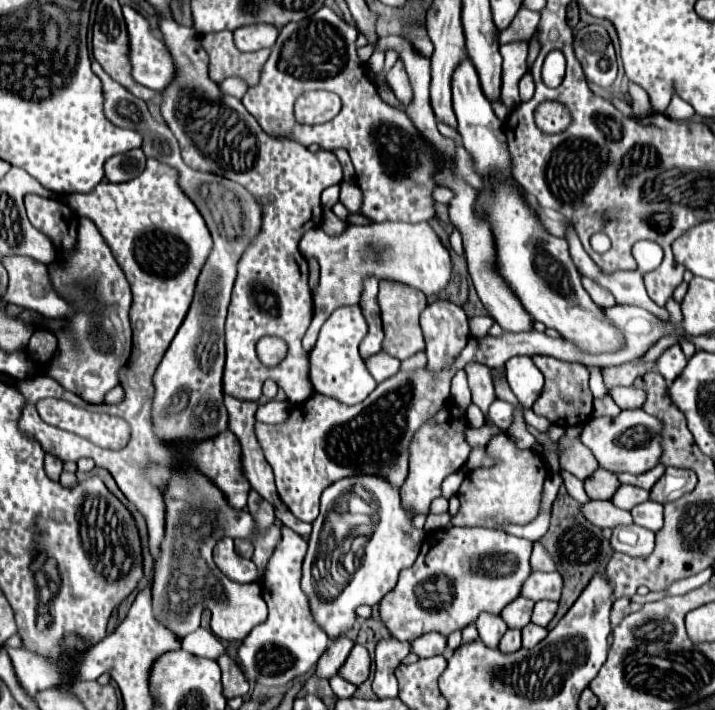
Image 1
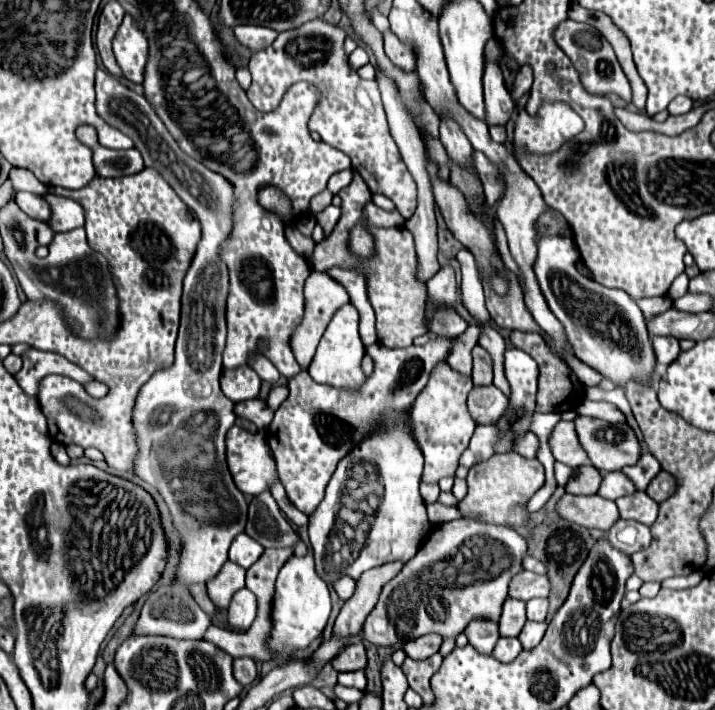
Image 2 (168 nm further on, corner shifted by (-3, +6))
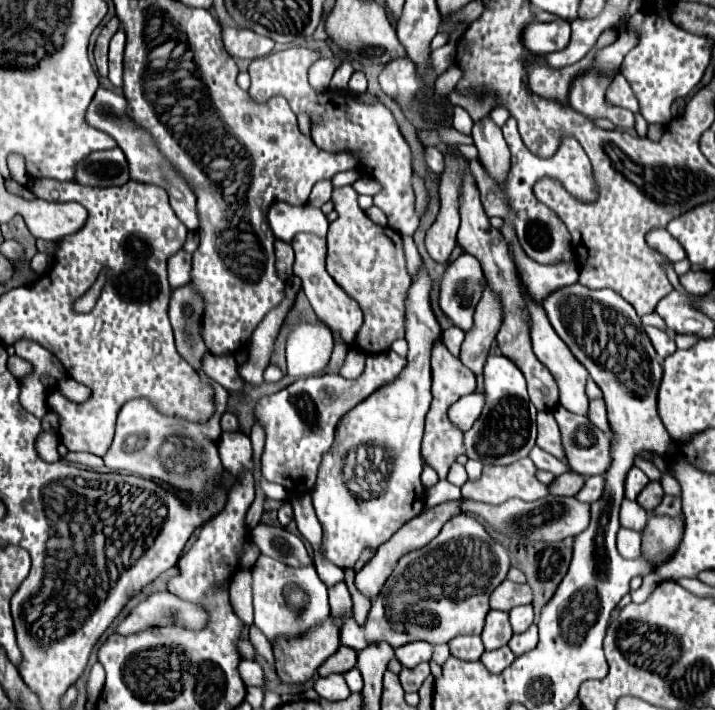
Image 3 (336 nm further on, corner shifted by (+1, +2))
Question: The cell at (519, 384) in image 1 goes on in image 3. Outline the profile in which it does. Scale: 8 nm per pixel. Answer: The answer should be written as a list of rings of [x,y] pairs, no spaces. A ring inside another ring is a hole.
[[[489,356],[485,362],[485,408],[479,420],[471,430],[465,432],[465,450],[467,458],[479,460],[483,464],[511,464],[529,454],[535,446],[537,426],[535,414],[529,396],[523,372],[509,362],[505,356]]]

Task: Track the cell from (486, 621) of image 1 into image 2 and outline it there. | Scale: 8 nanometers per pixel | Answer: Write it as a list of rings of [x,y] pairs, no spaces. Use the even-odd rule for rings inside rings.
[[[475,620],[465,628],[465,636],[469,644],[481,652],[481,654],[491,654],[495,648],[495,642],[499,640],[497,636],[497,622],[487,622],[487,620]]]

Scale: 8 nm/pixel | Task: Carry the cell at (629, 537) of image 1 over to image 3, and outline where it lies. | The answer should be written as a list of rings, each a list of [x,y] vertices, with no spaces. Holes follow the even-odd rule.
[[[619,528],[617,550],[625,558],[639,558],[641,556],[641,534],[627,530],[627,528]]]

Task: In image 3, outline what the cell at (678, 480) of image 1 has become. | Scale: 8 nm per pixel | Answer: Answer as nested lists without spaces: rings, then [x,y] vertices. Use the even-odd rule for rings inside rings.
[[[649,482],[649,484],[643,488],[643,492],[637,496],[637,502],[639,502],[647,512],[651,512],[655,506],[661,504],[663,496],[665,496],[665,492],[663,492],[661,482]]]

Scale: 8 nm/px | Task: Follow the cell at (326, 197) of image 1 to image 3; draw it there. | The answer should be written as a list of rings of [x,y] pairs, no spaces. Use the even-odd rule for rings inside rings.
[[[353,168],[353,170],[347,170],[347,172],[341,172],[341,174],[333,176],[333,178],[331,178],[331,182],[333,182],[333,188],[349,186],[349,184],[353,184],[359,176],[361,176],[361,174],[359,174],[359,170],[357,170],[357,168]]]

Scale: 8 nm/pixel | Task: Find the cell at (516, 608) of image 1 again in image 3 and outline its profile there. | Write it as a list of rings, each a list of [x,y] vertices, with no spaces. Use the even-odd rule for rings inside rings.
[[[491,610],[487,614],[485,620],[485,628],[483,628],[483,644],[487,650],[495,650],[505,646],[513,636],[513,630],[509,628],[509,612],[501,612],[501,610]]]

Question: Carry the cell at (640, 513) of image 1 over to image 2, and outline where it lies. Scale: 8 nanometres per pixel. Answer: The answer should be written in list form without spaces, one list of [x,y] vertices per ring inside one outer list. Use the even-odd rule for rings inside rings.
[[[633,492],[629,496],[621,496],[617,500],[621,518],[637,520],[641,524],[651,526],[657,520],[659,504],[647,496],[647,492]]]

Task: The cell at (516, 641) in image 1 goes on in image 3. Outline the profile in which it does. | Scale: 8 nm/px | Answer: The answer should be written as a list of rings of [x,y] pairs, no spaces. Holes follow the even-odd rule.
[[[507,646],[497,648],[497,650],[491,650],[491,652],[485,652],[485,654],[481,656],[481,662],[483,662],[483,664],[487,666],[487,670],[493,672],[493,674],[503,672],[513,660],[515,660],[515,654],[513,654]]]

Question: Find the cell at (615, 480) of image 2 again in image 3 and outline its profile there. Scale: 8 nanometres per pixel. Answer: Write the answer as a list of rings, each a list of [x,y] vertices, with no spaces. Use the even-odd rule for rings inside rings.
[[[589,476],[585,480],[585,486],[581,488],[581,492],[575,496],[581,502],[591,504],[593,500],[601,498],[601,492],[605,492],[605,478],[603,476]]]

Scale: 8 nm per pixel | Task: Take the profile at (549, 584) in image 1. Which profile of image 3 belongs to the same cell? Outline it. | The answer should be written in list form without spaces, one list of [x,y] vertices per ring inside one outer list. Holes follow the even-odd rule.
[[[503,580],[495,592],[491,594],[491,608],[493,610],[511,610],[521,604],[531,604],[533,590],[529,584],[517,584],[511,580]]]

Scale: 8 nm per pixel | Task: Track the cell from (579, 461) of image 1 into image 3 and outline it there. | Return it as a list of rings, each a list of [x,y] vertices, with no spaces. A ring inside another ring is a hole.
[[[539,412],[537,414],[537,446],[545,452],[553,454],[561,462],[565,460],[565,452],[561,450],[561,432],[551,412]]]

